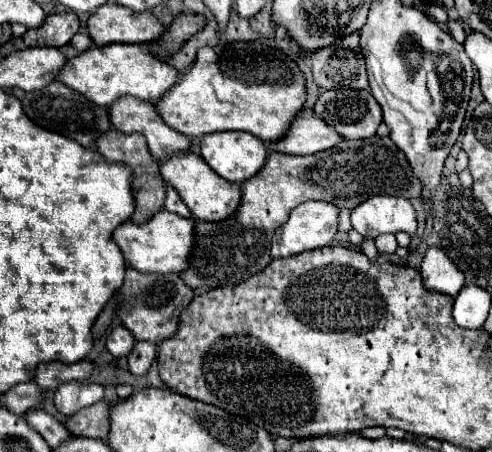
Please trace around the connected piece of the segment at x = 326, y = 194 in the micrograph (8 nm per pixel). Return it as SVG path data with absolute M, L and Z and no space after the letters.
M374 135L364 141L340 141L334 149L304 157L272 151L262 171L242 183L242 203L236 215L218 223L196 221L196 249L190 269L180 273L180 277L188 287L198 289L202 285L236 285L260 273L270 263L268 245L274 231L304 201L328 201L354 209L372 195L416 199L422 191L424 187L412 173L406 155L390 137Z

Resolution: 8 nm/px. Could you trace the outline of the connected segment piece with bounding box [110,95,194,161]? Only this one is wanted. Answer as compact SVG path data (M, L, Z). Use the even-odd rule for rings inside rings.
M120 97L112 107L112 123L118 131L122 133L142 133L148 141L148 147L150 147L150 153L160 159L160 161L168 161L170 157L178 155L178 153L188 153L190 147L194 145L194 139L192 137L186 137L174 129L170 129L168 125L164 125L164 119L160 117L160 113L156 111L156 105L154 103L148 103L144 99L138 99L138 97Z

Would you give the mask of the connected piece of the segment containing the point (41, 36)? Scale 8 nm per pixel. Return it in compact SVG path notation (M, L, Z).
M52 13L44 19L44 23L38 27L38 45L44 47L64 47L70 43L70 39L78 33L80 21L76 13Z

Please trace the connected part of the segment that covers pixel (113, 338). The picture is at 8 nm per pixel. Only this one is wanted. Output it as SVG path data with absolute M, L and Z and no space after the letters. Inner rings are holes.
M122 325L116 327L116 329L108 335L108 339L106 339L106 347L108 347L108 351L110 351L116 359L128 357L130 351L132 351L132 347L134 347L134 343L136 343L134 335L128 333L128 329L122 327Z

